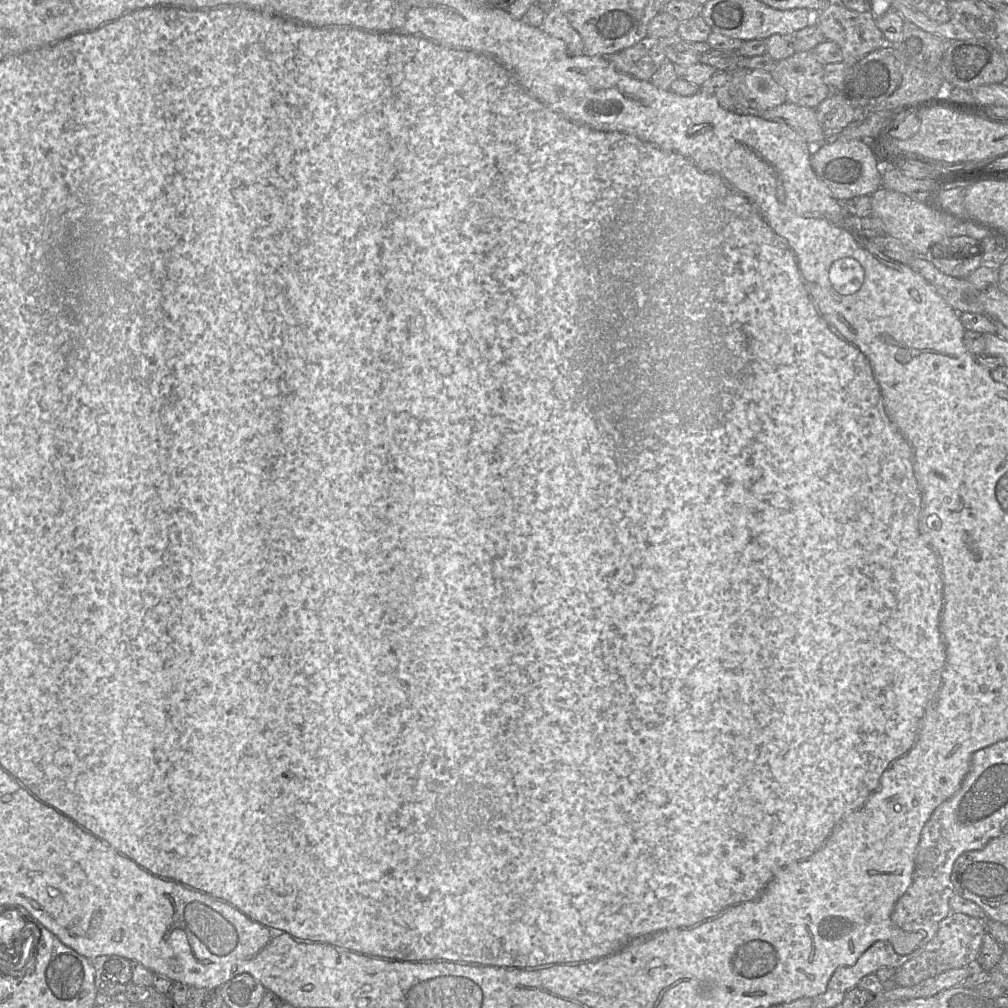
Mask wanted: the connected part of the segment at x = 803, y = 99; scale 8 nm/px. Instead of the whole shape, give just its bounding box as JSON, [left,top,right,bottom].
[770,51,831,108]

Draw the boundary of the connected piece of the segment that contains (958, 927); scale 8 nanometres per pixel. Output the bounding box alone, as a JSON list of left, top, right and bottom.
[895,912,986,987]

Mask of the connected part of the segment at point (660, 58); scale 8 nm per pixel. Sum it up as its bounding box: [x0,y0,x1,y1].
[608,36,667,81]

